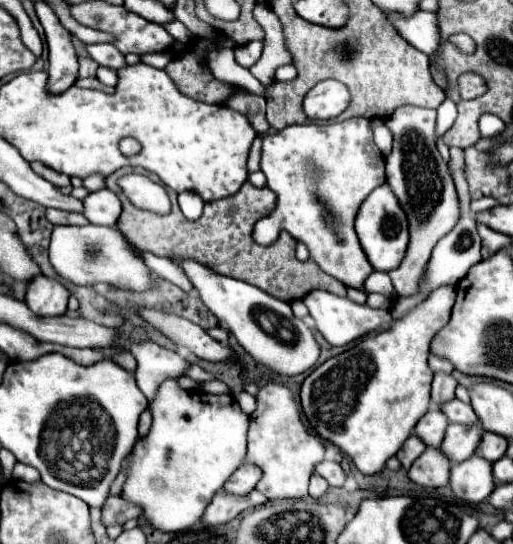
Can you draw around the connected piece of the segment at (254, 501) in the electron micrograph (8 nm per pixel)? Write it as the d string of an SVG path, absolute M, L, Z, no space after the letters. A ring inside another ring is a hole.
M218 491L212 499L212 503L206 507L206 513L202 517L202 523L208 525L222 525L232 521L236 515L250 507L258 507L266 503L266 497L258 491L252 491L248 495L228 495L226 491Z

